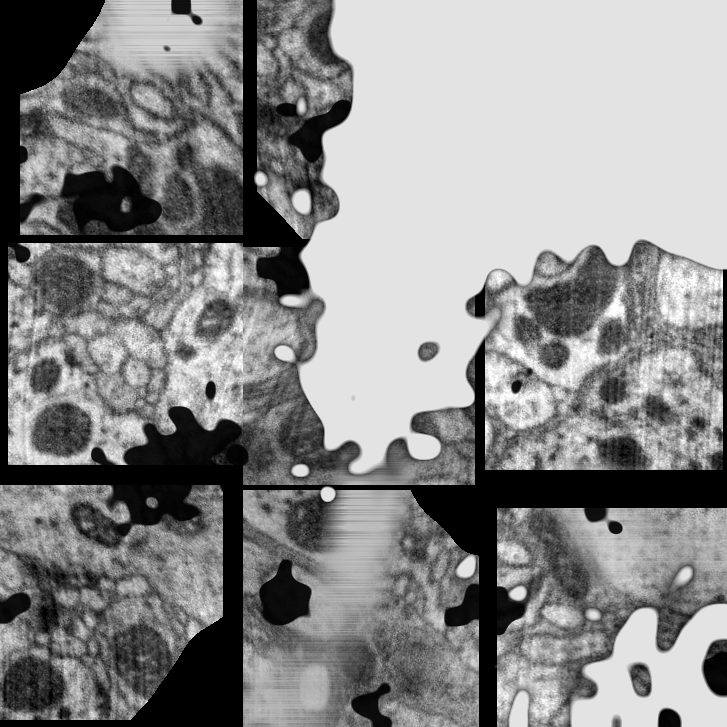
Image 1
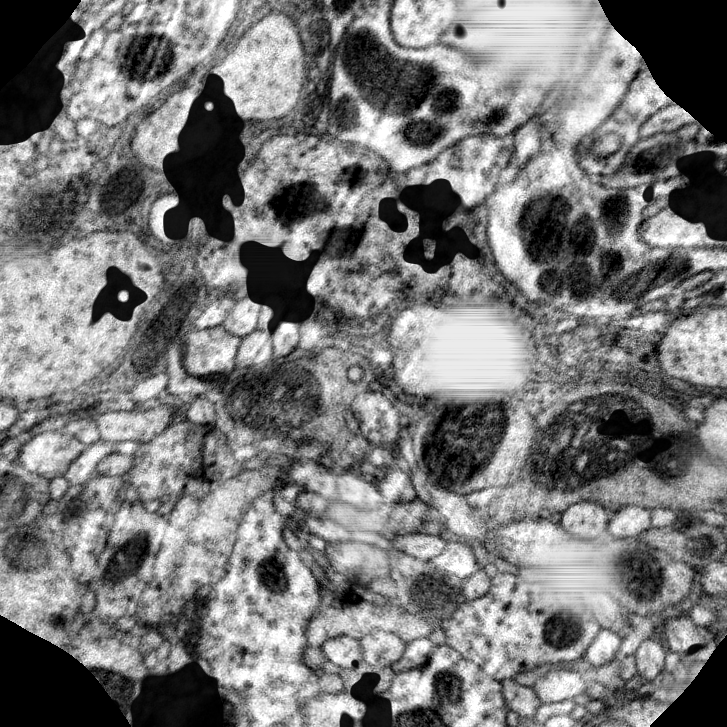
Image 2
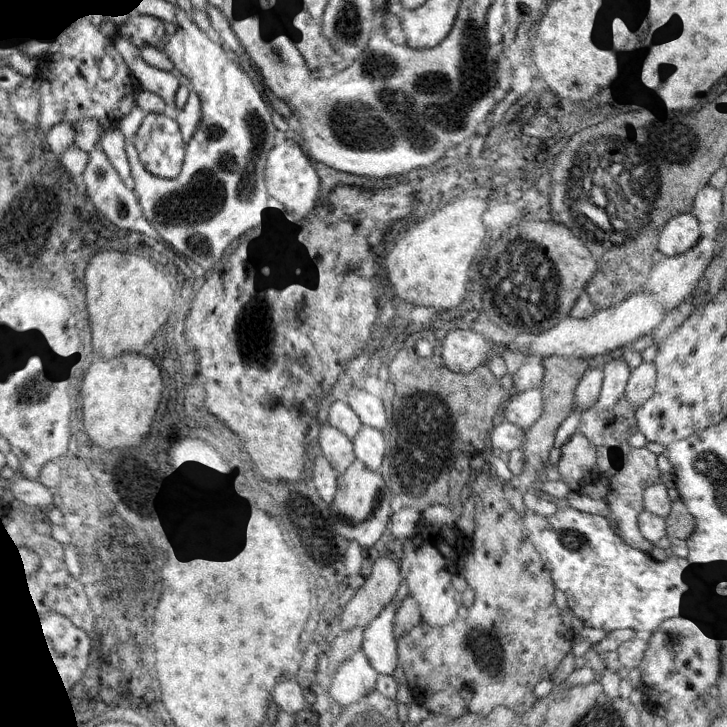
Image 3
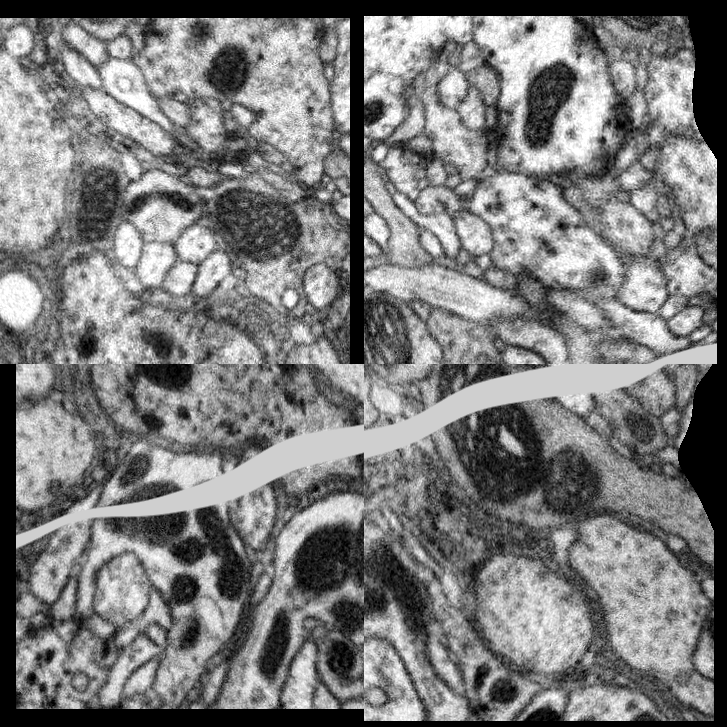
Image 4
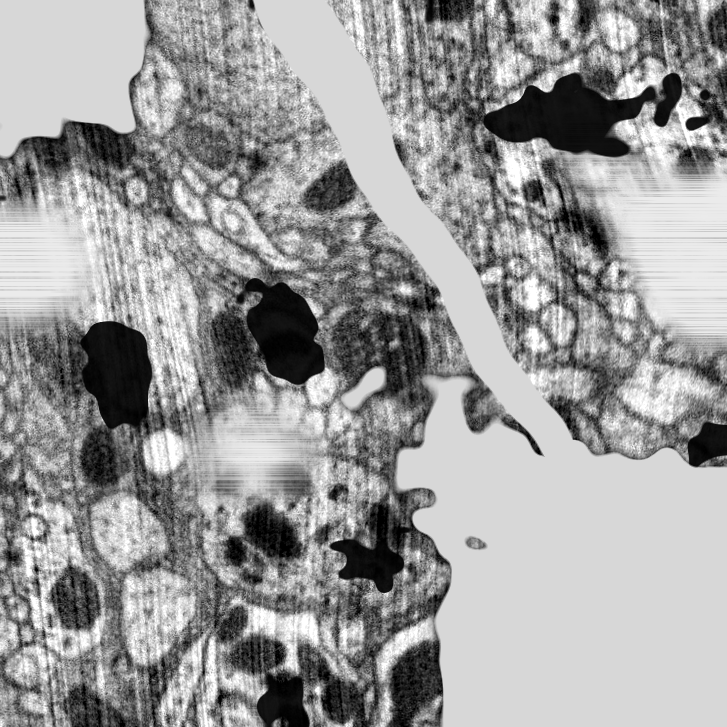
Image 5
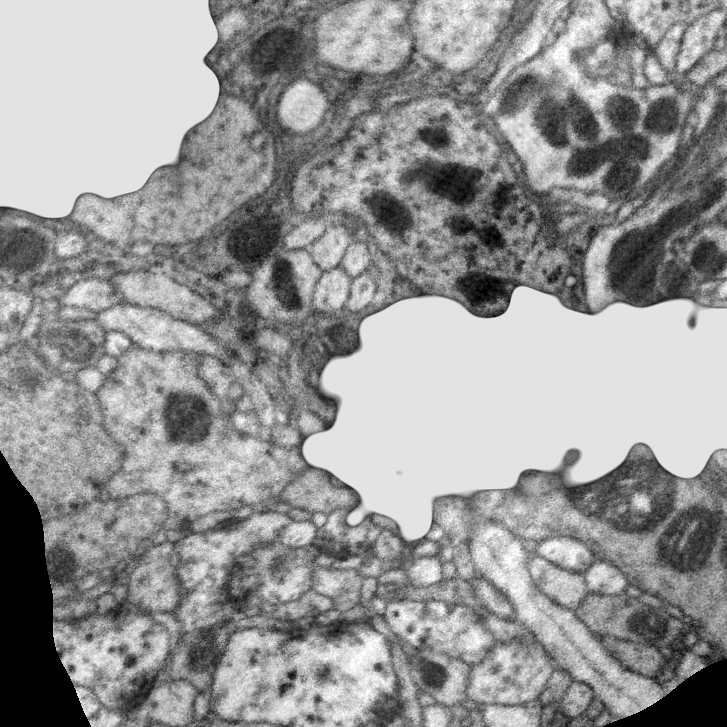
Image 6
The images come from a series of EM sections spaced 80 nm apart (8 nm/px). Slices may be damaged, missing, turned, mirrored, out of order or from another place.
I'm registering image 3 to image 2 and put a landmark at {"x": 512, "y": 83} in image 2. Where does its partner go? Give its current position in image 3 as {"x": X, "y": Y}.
{"x": 236, "y": 109}

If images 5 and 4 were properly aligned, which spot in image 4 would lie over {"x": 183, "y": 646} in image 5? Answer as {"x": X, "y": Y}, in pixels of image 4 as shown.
{"x": 76, "y": 497}

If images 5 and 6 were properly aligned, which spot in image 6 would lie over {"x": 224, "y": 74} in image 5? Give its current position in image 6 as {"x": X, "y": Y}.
{"x": 10, "y": 390}

